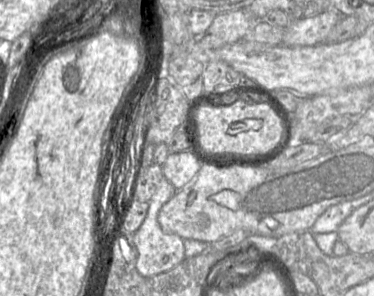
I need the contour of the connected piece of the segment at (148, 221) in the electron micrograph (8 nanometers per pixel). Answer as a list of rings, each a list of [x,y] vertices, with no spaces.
[[[163,178],[157,190],[148,201],[148,210],[143,222],[133,233],[133,242],[137,249],[136,269],[144,278],[168,271],[185,259],[184,239],[174,233],[163,232],[157,221],[160,208],[175,195],[176,191],[174,186],[167,179]]]

